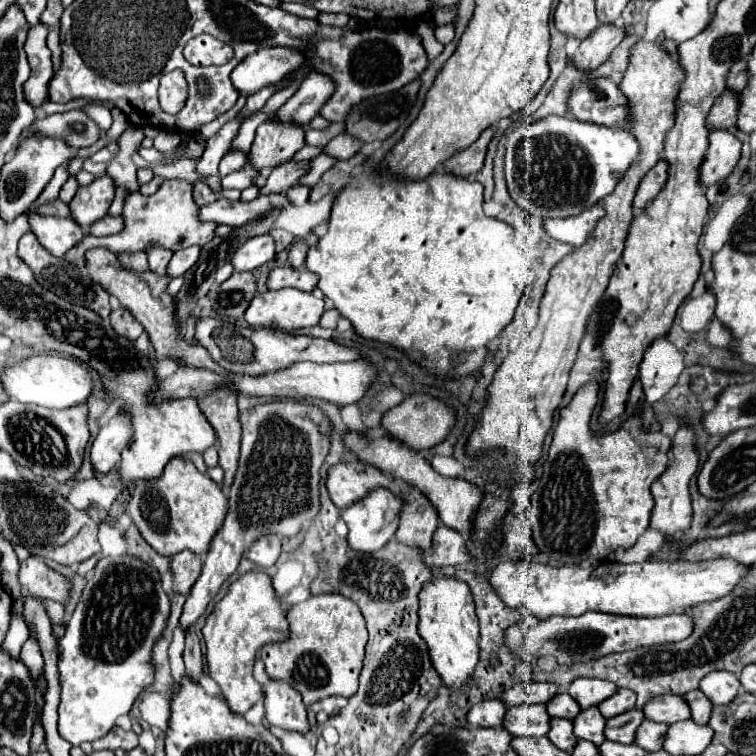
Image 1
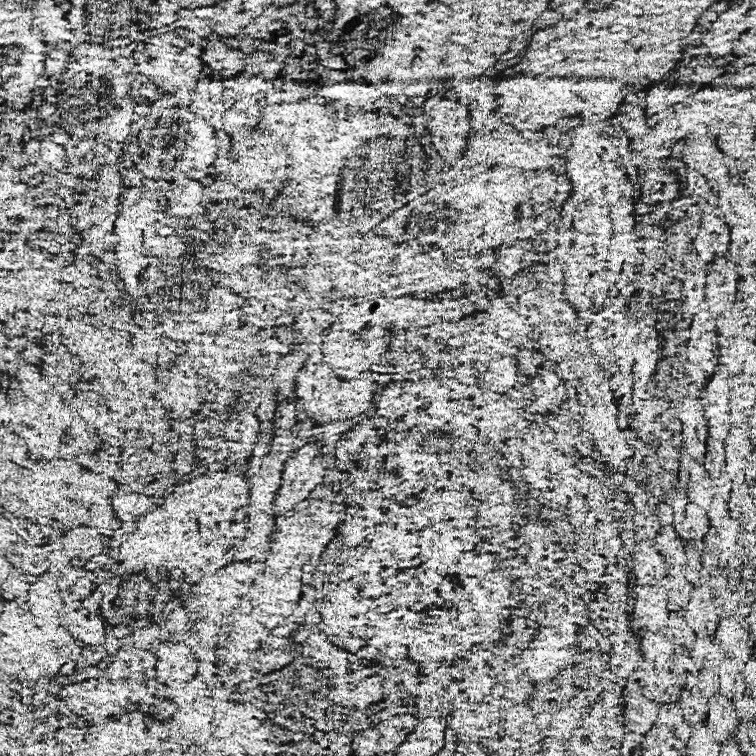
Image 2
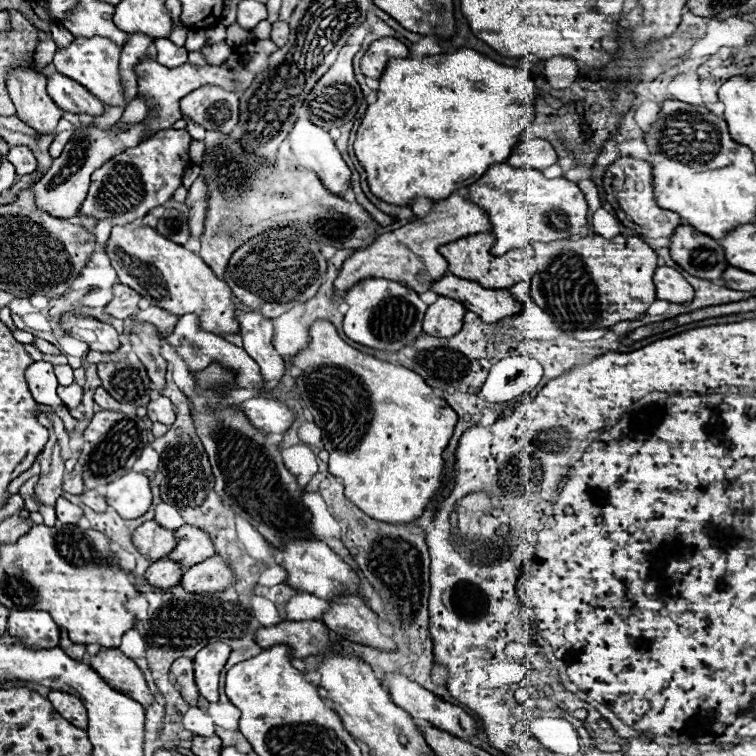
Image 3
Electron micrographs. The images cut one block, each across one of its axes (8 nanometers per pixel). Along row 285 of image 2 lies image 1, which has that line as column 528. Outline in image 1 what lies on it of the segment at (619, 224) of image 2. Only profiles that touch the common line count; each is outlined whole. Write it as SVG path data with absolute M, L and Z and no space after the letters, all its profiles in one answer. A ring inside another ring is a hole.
M726 558L702 562L608 562L594 570L580 566L550 566L528 560L502 560L492 570L490 584L506 606L528 608L538 620L550 616L578 616L590 610L628 616L668 616L676 610L684 612L686 608L730 594L748 572L748 566Z

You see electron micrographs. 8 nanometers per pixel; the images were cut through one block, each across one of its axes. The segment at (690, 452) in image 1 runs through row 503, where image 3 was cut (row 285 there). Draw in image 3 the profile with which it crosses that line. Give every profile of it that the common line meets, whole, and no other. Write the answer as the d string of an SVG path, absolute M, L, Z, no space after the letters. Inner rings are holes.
M662 266L654 274L654 286L656 286L656 298L668 300L668 302L688 302L694 300L694 288L684 280L684 276L668 266Z

